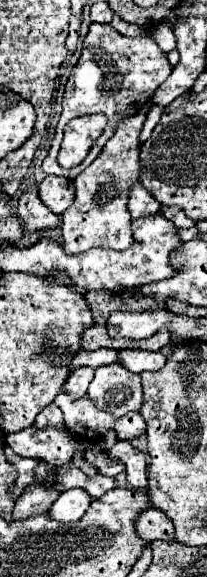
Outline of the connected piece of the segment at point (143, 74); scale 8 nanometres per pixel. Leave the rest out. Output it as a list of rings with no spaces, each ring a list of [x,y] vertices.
[[[92,24],[88,36],[84,38],[82,56],[80,56],[78,64],[72,68],[72,74],[66,84],[66,92],[64,92],[64,100],[62,100],[64,110],[60,114],[50,152],[42,162],[44,172],[62,176],[68,180],[74,180],[82,172],[78,166],[72,170],[64,170],[56,162],[56,154],[58,154],[58,148],[62,142],[62,130],[68,120],[72,120],[76,116],[94,114],[94,112],[102,112],[108,116],[108,126],[106,126],[104,134],[98,138],[98,142],[94,144],[94,148],[88,154],[88,156],[96,158],[100,154],[100,150],[104,148],[106,140],[112,138],[116,124],[120,120],[124,120],[126,116],[136,114],[140,110],[140,106],[144,106],[154,96],[156,88],[170,76],[170,72],[172,72],[172,66],[170,66],[166,54],[158,48],[158,44],[150,36],[126,38],[126,36],[118,34],[110,24]]]

